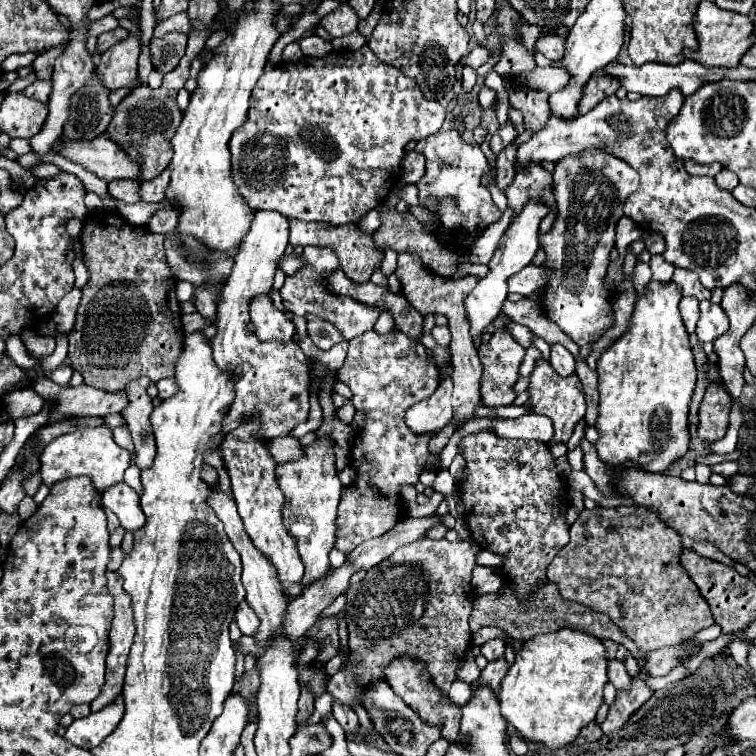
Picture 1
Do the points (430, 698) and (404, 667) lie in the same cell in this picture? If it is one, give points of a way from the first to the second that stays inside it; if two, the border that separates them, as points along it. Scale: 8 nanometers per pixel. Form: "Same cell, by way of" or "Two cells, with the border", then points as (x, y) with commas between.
Same cell, by way of (415, 683)

